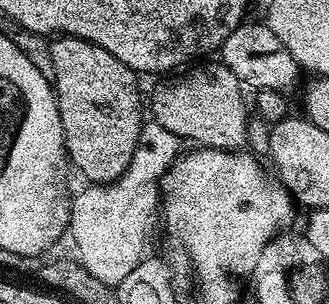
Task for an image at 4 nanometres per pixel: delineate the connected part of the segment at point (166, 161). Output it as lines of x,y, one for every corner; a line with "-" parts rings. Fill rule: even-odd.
148,120
143,123
137,148
132,160
124,173
111,184
87,185
77,197
69,203
69,239
76,248
76,260
86,268
90,276
106,286
115,288
143,261
145,252
146,232
150,224
150,214
160,204
160,191
165,172
176,161
182,150
182,142
173,132
168,132
162,125

